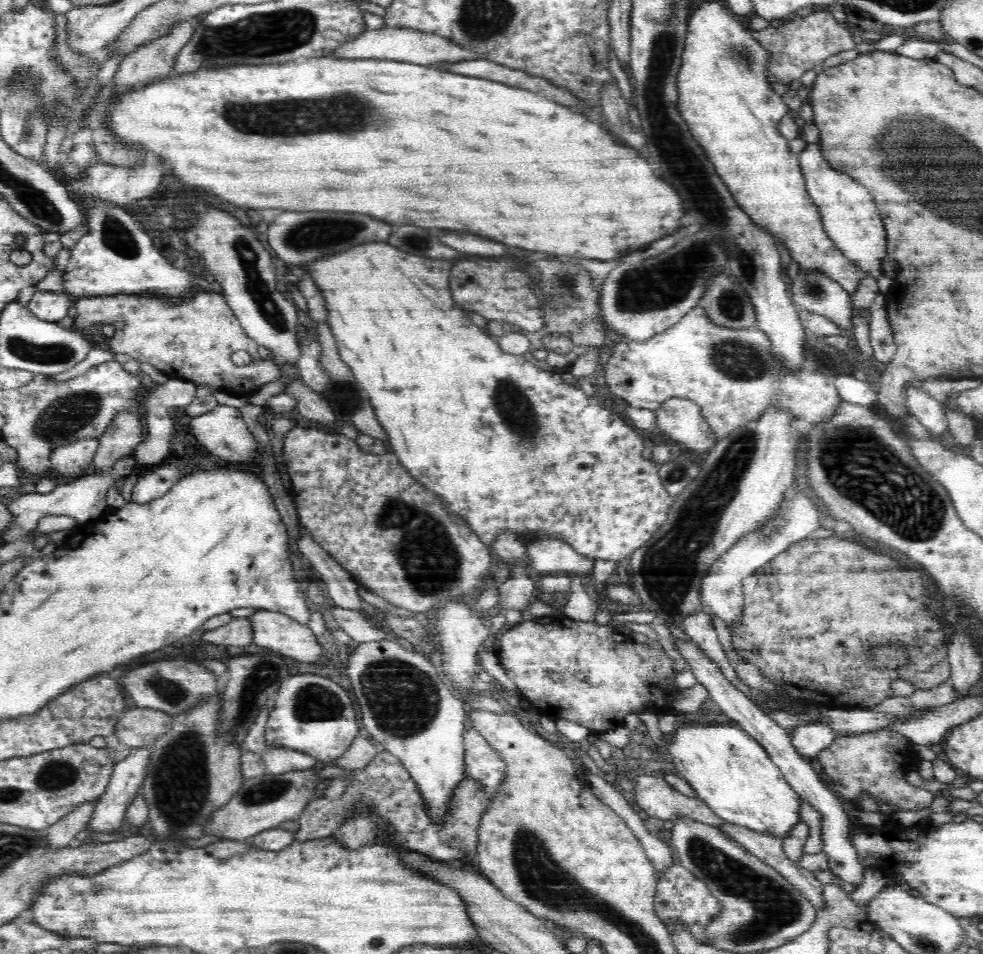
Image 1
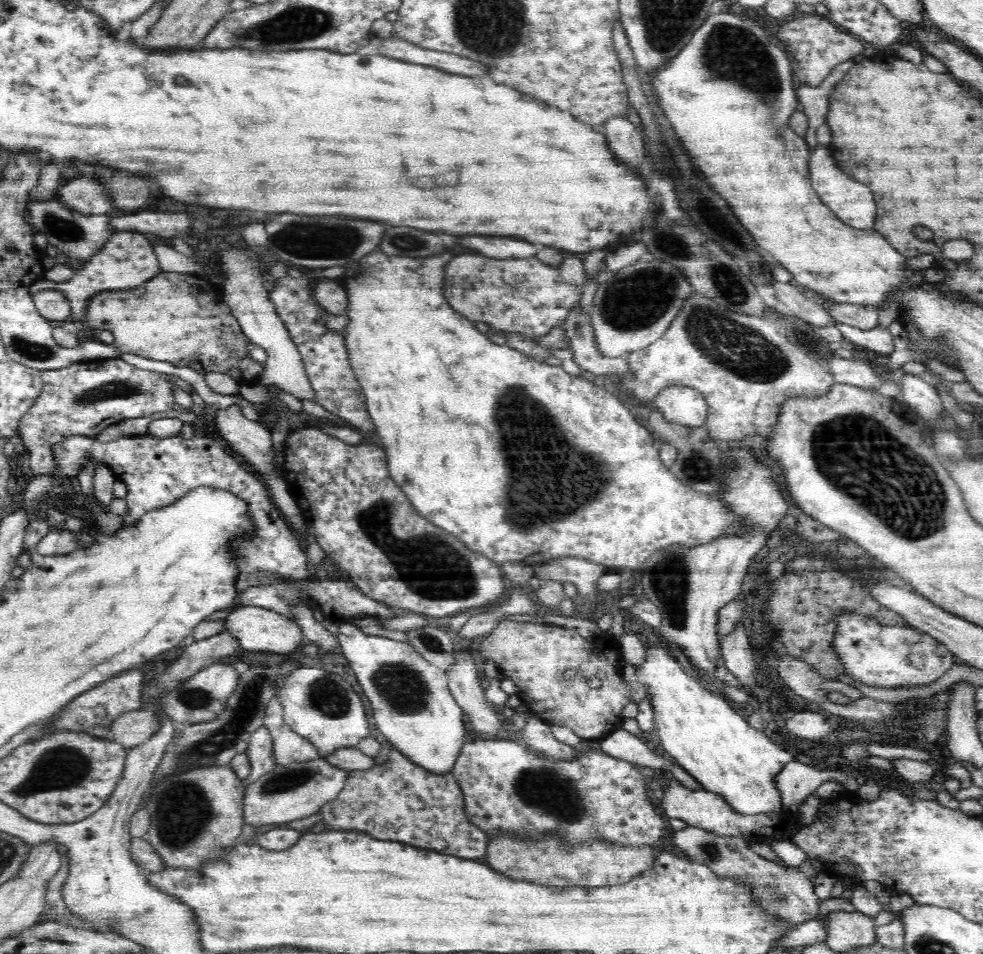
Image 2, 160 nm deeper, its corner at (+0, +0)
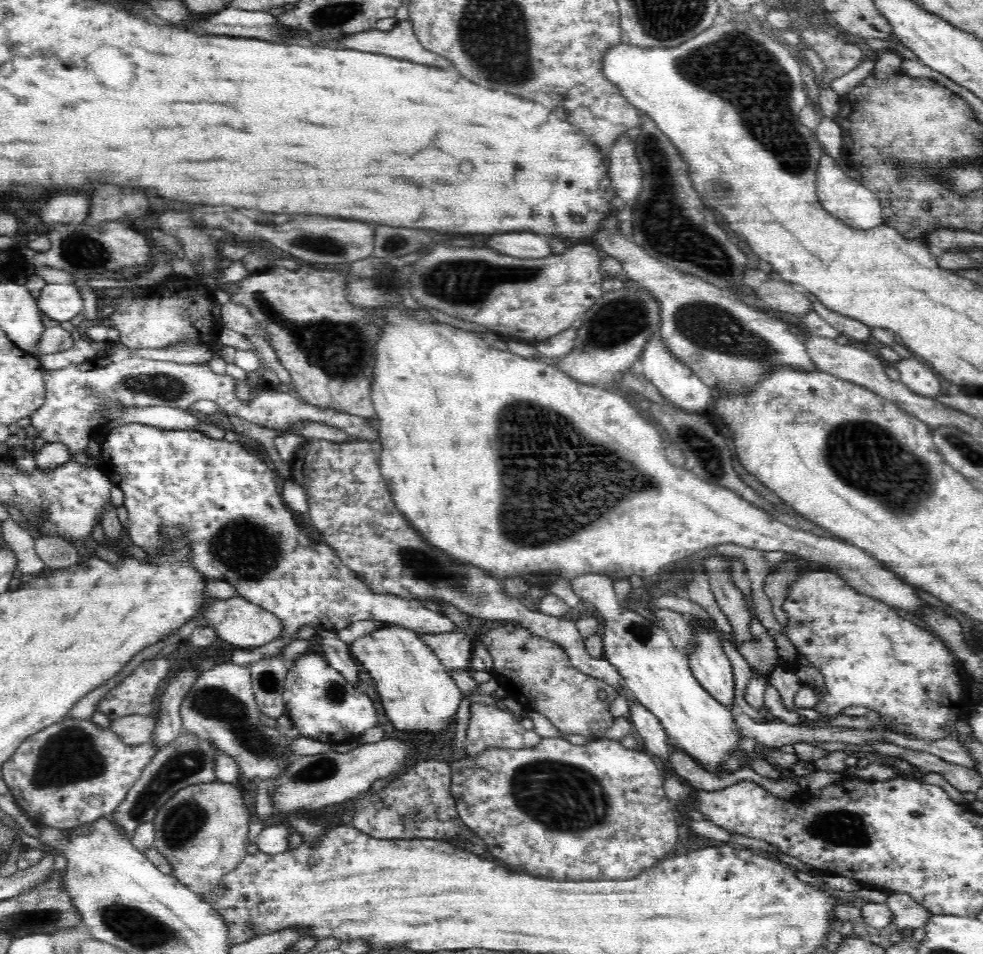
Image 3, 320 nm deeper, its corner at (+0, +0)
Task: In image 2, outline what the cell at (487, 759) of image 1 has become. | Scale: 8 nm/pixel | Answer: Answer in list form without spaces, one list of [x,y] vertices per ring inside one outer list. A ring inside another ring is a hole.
[[[480,738],[475,741],[467,742],[459,752],[457,761],[451,770],[453,777],[458,781],[462,794],[464,795],[464,810],[468,820],[475,824],[480,830],[487,835],[498,834],[500,830],[512,831],[513,834],[532,835],[535,838],[544,838],[544,834],[548,832],[559,832],[563,836],[563,840],[567,840],[569,844],[578,842],[614,842],[621,843],[621,846],[654,846],[660,842],[660,838],[664,836],[666,831],[666,817],[658,811],[658,808],[652,804],[648,797],[648,783],[653,773],[646,771],[638,765],[634,765],[622,758],[618,758],[602,752],[594,752],[584,750],[580,753],[577,749],[577,757],[574,760],[560,760],[549,757],[544,753],[539,756],[538,752],[531,752],[531,748],[527,748],[524,744],[506,740],[506,739],[488,739]]]

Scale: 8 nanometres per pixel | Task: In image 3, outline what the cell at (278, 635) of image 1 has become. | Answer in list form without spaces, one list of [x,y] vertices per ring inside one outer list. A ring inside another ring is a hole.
[[[240,595],[227,599],[214,599],[205,604],[202,616],[208,627],[212,627],[219,638],[241,649],[252,649],[280,638],[284,630],[282,619],[265,608],[248,602]]]

